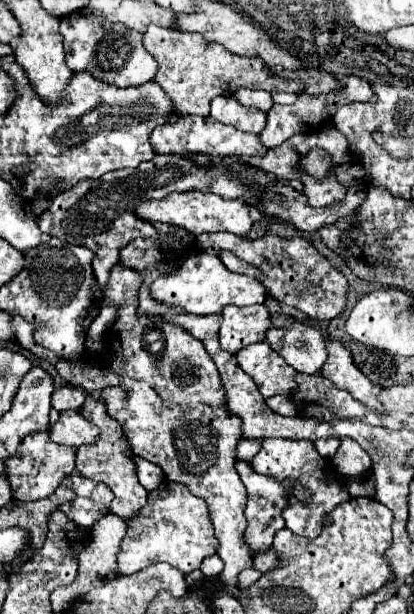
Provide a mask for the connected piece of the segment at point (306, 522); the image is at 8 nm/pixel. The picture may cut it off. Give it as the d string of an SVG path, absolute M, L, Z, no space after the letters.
M284 438L264 440L262 450L252 460L252 468L258 474L274 476L276 480L294 478L298 484L312 490L310 500L300 502L298 498L292 496L292 498L288 498L288 506L282 510L282 518L286 522L286 528L298 536L304 536L304 538L316 538L322 532L322 518L328 512L332 512L338 504L350 500L348 492L344 492L344 486L340 482L334 482L336 474L330 466L330 460L322 458L310 440L284 440Z

